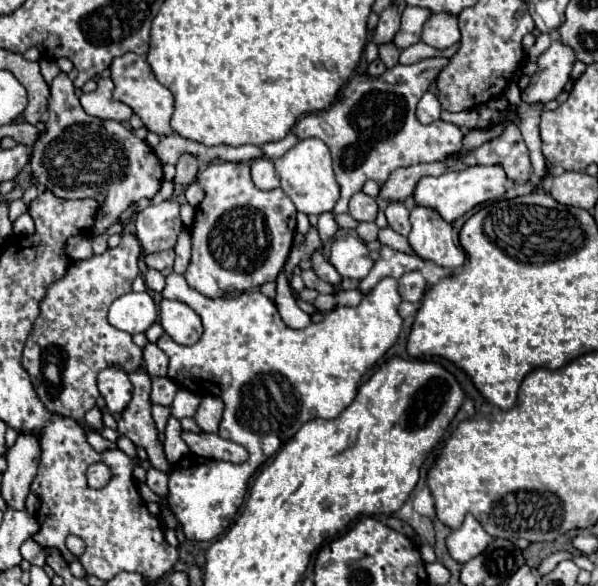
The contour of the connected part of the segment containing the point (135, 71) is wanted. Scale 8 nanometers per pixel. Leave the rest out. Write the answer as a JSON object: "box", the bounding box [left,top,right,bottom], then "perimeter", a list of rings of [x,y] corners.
{"box":[110,53,174,135],"perimeter":[[[124,53],[124,55],[112,59],[110,71],[112,71],[110,77],[114,81],[114,97],[118,101],[126,103],[128,107],[132,107],[132,111],[144,121],[148,131],[158,133],[158,135],[172,135],[170,117],[172,117],[172,109],[174,109],[174,97],[168,87],[164,87],[156,81],[148,61],[136,53]]]}

